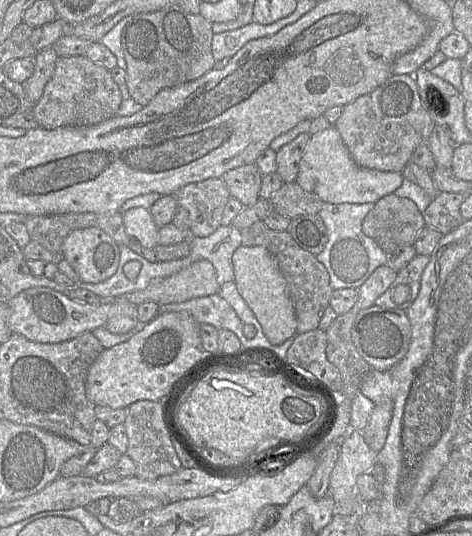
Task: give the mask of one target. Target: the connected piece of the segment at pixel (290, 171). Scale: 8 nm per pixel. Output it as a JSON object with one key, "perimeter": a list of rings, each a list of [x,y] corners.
{"perimeter":[[[301,133],[276,152],[276,173],[283,183],[291,183],[296,180],[300,160],[310,138],[311,135],[309,133]]]}

